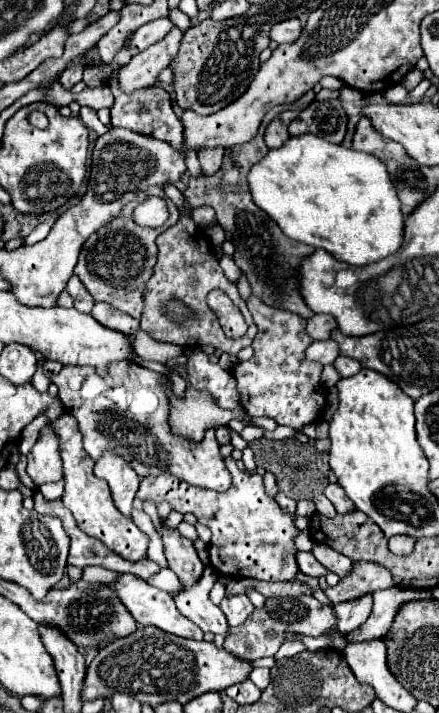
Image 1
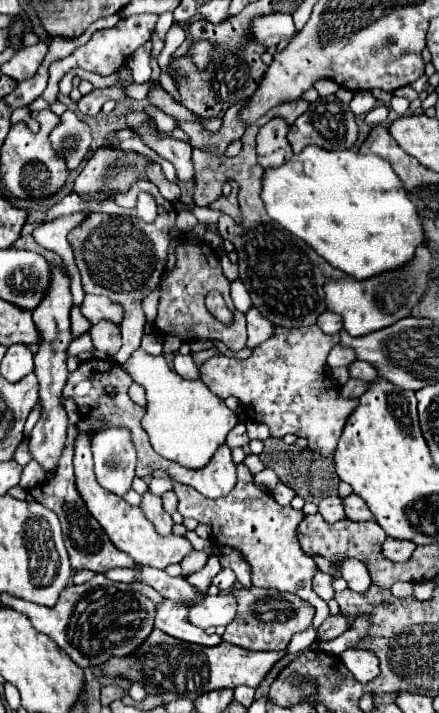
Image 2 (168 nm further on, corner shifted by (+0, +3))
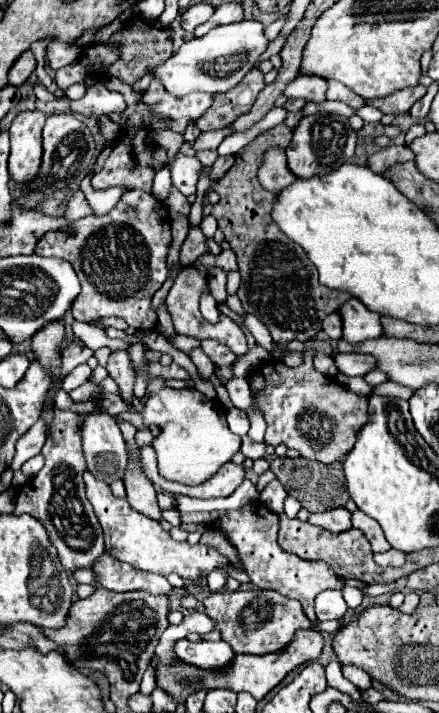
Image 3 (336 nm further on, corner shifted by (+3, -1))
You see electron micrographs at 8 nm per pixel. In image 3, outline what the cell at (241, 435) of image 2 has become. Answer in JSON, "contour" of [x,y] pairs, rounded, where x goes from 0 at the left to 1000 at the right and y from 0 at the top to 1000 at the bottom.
{"contour":[[[551,612],[551,626],[547,626],[547,634],[551,634],[560,642],[583,645],[583,642],[597,642],[597,640],[601,640],[601,634],[606,634],[606,623],[588,623],[588,620],[579,620],[574,614]]]}

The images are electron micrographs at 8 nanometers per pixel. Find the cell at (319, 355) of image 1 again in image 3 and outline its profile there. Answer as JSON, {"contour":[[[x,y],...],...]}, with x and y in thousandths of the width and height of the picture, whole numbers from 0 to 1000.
{"contour":[[[815,494],[765,496],[761,508],[765,508],[765,516],[788,527],[829,527],[852,516],[852,502]]]}

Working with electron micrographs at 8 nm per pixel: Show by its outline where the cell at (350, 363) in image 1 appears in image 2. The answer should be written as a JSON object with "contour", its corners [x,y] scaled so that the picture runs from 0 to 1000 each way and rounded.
{"contour":[[[804,508],[795,513],[795,522],[800,522],[800,530],[818,530],[818,533],[831,533],[831,536],[850,536],[859,530],[859,519],[850,513],[841,513],[836,508]]]}

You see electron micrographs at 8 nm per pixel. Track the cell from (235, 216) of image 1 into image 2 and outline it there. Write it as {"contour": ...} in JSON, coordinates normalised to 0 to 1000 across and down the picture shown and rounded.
{"contour":[[[667,140],[622,149],[604,163],[595,163],[585,171],[567,174],[554,188],[554,210],[535,222],[517,219],[485,219],[481,213],[440,210],[440,230],[444,230],[444,269],[440,281],[449,289],[476,289],[494,278],[503,278],[503,264],[517,252],[535,252],[544,258],[544,289],[554,300],[554,314],[540,317],[522,303],[503,303],[494,311],[494,323],[508,337],[522,337],[540,356],[544,356],[544,390],[558,398],[563,410],[572,412],[576,429],[626,457],[640,460],[686,460],[718,454],[722,443],[745,435],[740,429],[740,410],[736,401],[749,393],[777,393],[786,384],[759,373],[749,373],[713,348],[704,348],[686,334],[663,331],[645,317],[636,317],[626,309],[617,309],[604,297],[599,281],[595,281],[595,252],[599,252],[599,236],[585,230],[581,219],[581,191],[590,185],[590,177],[608,174],[622,165],[645,165],[658,177],[699,154],[704,143],[695,140]]]}

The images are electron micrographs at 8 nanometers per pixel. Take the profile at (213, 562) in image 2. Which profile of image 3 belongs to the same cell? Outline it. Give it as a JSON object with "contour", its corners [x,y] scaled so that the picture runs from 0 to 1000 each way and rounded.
{"contour":[[[405,898],[396,906],[396,917],[415,926],[424,926],[428,931],[456,934],[456,937],[506,937],[515,931],[524,931],[524,926],[533,923],[533,914],[524,909],[524,903],[515,903],[510,898],[501,900],[433,900],[433,898]]]}

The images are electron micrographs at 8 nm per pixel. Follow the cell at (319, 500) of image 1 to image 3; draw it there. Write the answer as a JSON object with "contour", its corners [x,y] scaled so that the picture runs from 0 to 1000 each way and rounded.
{"contour":[[[756,712],[756,715],[743,715],[743,718],[706,721],[702,732],[715,735],[715,738],[729,738],[729,741],[738,741],[738,743],[752,743],[752,746],[761,746],[761,749],[802,741],[797,718],[793,718],[788,712]]]}

